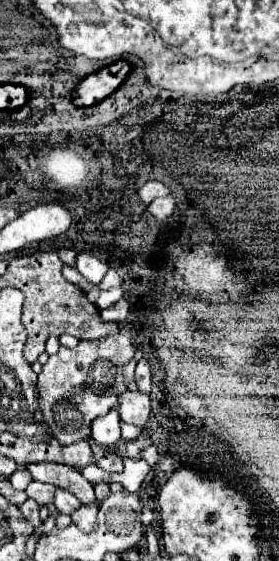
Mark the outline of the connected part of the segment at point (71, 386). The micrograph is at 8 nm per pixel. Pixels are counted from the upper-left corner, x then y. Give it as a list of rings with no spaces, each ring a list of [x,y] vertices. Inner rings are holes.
[[[113,334],[113,336],[105,336],[101,340],[81,340],[75,350],[61,346],[57,354],[49,356],[49,360],[43,366],[43,370],[39,372],[39,380],[37,380],[39,406],[41,406],[47,426],[51,428],[51,432],[55,436],[61,436],[63,446],[69,446],[77,440],[89,440],[91,438],[91,422],[97,416],[103,416],[111,408],[117,406],[117,398],[127,390],[123,368],[133,358],[133,354],[135,354],[135,348],[129,342],[129,338],[125,338],[123,334]]]

